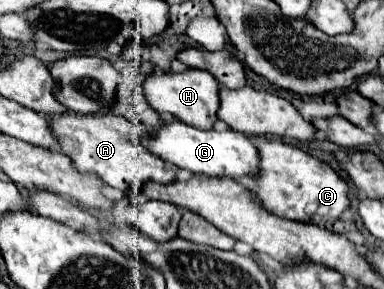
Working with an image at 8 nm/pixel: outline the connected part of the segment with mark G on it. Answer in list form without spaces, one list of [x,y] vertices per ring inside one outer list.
[[[164,122],[158,132],[154,132],[154,138],[148,142],[148,148],[164,158],[168,164],[174,164],[178,168],[190,170],[194,174],[204,174],[210,178],[246,178],[256,174],[260,168],[260,156],[258,148],[250,142],[246,134],[234,132],[234,130],[198,130],[194,126],[188,126],[184,122]]]

